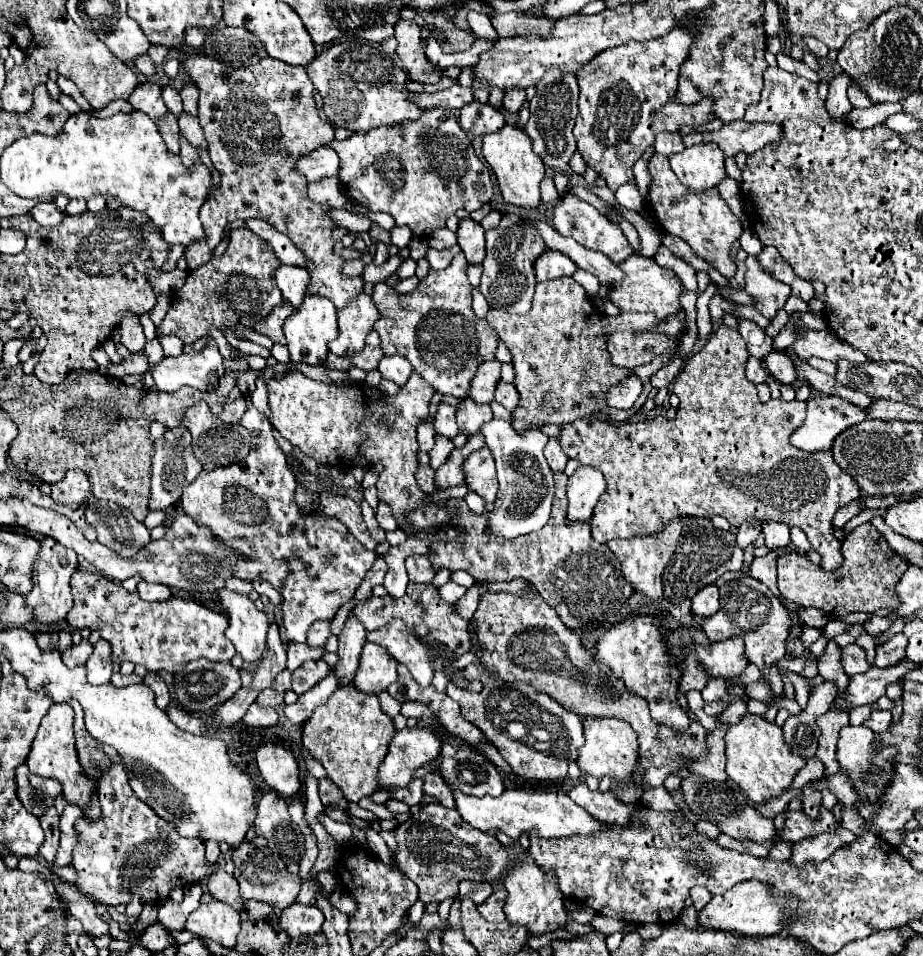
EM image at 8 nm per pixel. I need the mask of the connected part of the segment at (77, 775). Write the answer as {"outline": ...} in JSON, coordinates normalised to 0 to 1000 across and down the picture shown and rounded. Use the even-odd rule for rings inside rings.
{"outline":[[[73,735],[55,737],[55,742],[47,750],[40,771],[36,775],[36,783],[29,792],[29,802],[34,809],[38,809],[42,813],[62,815],[68,821],[68,834],[77,842],[86,844],[88,848],[96,842],[99,832],[103,827],[103,817],[96,815],[86,800],[86,792],[83,792],[83,783],[81,783],[81,769],[79,769],[79,742],[77,742],[77,737],[73,737]]]}

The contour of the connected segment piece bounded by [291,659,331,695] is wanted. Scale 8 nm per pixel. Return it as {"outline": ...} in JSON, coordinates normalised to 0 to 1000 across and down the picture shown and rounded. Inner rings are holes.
{"outline":[[[330,691],[326,698],[322,698],[317,702],[317,723],[322,727],[335,723],[337,719],[341,719],[350,708],[354,708],[354,704],[359,702],[359,698],[352,691]]]}

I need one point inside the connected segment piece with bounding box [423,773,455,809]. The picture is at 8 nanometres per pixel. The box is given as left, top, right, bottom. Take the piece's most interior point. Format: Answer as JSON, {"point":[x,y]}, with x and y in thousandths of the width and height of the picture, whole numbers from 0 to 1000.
{"point":[471,822]}

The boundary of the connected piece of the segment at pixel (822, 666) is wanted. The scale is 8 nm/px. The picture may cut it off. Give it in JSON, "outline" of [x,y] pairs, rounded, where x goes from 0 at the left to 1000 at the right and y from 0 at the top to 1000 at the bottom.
{"outline":[[[900,668],[900,671],[896,673],[896,677],[894,677],[894,681],[887,685],[885,691],[887,691],[887,706],[889,706],[894,712],[905,712],[905,714],[907,714],[909,723],[907,723],[905,735],[907,735],[907,737],[913,737],[915,733],[913,733],[911,729],[913,729],[918,717],[920,717],[920,708],[915,706],[913,696],[911,696],[911,679],[909,679],[909,675]]]}

